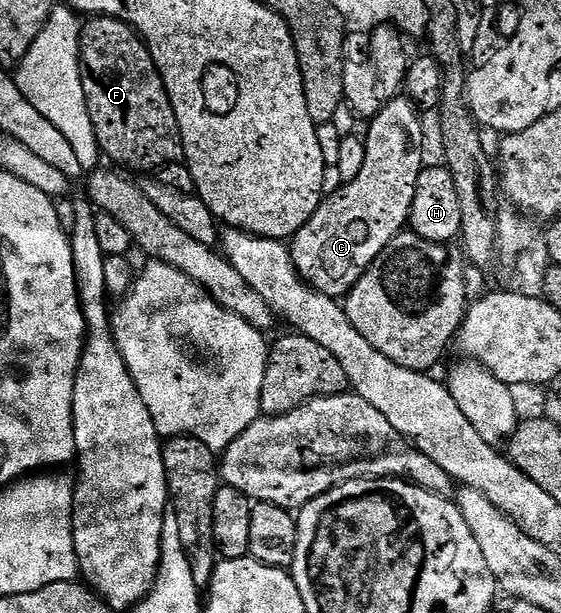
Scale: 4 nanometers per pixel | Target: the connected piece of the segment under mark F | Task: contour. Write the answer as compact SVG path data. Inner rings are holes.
M92 16L83 23L80 31L80 75L86 92L86 108L94 126L94 136L105 159L129 166L132 170L159 171L160 167L179 162L184 156L180 143L180 125L174 116L170 96L162 76L150 56L144 39L126 22L111 16Z

